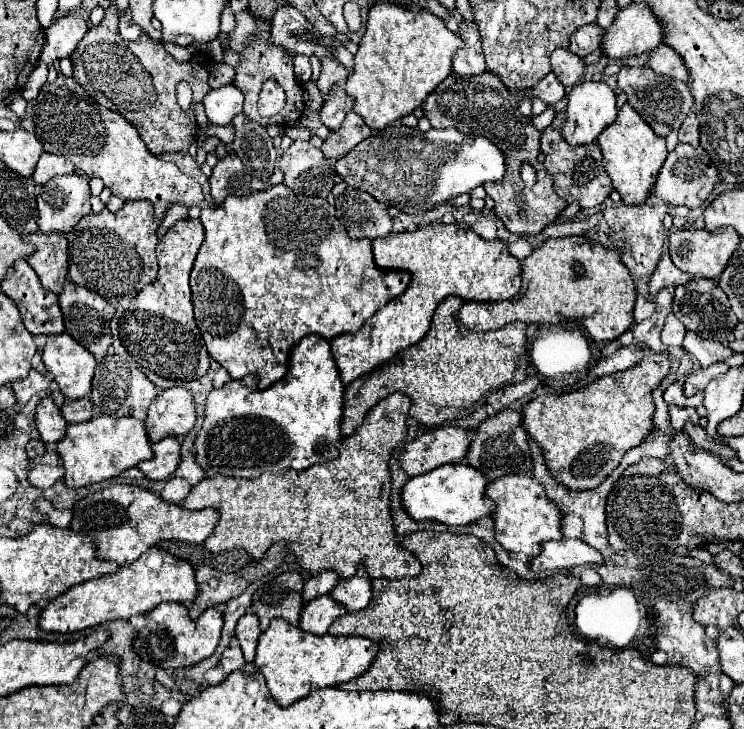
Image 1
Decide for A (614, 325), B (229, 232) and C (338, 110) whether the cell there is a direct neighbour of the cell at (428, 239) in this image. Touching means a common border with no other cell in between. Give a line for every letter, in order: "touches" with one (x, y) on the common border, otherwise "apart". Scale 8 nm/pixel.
A: touches (503, 299)
B: touches (385, 303)
C: apart

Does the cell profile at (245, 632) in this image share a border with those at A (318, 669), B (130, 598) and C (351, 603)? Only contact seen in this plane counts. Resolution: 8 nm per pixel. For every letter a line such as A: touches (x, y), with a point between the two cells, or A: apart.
A: touches (256, 646)
B: apart
C: apart

